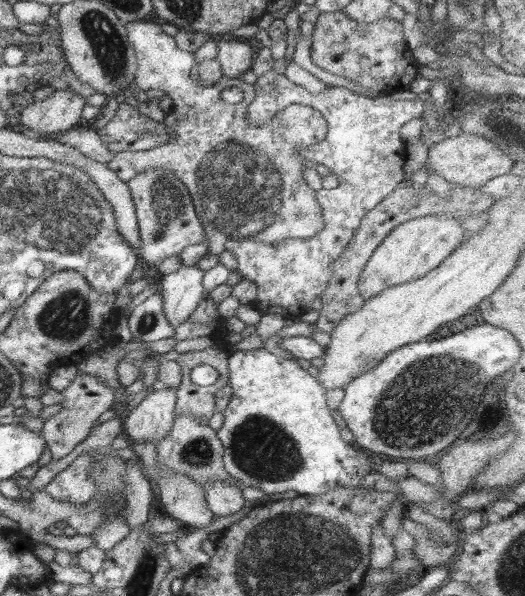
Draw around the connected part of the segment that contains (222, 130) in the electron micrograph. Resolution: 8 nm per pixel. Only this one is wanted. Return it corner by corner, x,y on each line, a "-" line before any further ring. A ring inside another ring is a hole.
145,20
124,24
137,59
136,85
144,91
165,91
174,101
171,114
164,118
163,124
175,133
175,138
163,146
143,152
113,152
113,158
106,165
125,182
149,169
163,169
173,173
188,188
193,206
204,226
206,255
220,255
227,251
226,241
230,240
260,241
274,245
288,238
304,241
316,237
324,225
322,208
316,201
315,190
306,184
302,176
306,159
299,155
299,151
321,142
326,137
326,118
310,106
292,104
281,109
262,125
252,125
247,120
247,107
255,97
252,84
245,82
242,77
224,75
217,85
207,86
203,82
194,82
190,78
190,69
196,64
195,57
192,53
180,50
174,38
166,34
160,25
-
228,87
241,88
244,94
241,102
230,104
222,99
220,92

